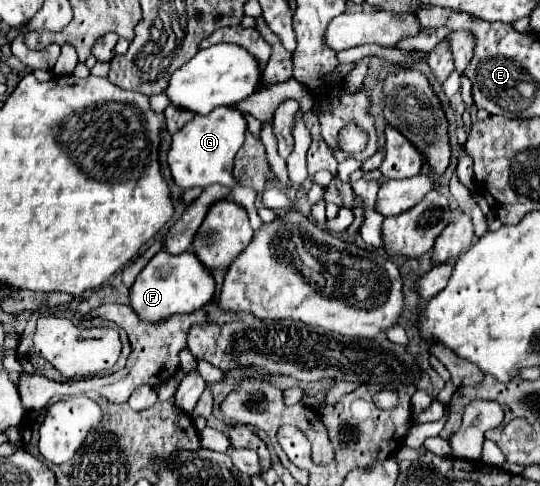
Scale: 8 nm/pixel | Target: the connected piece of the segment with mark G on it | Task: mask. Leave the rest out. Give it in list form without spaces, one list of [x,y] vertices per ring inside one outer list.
[[[217,107],[213,113],[205,117],[195,115],[193,121],[185,123],[185,127],[173,135],[173,143],[169,149],[169,167],[175,183],[183,189],[209,187],[213,183],[229,187],[232,199],[246,209],[250,224],[256,231],[263,225],[255,206],[257,193],[253,188],[235,185],[235,179],[231,175],[235,153],[243,147],[245,141],[245,131],[247,131],[247,119],[235,107]]]

